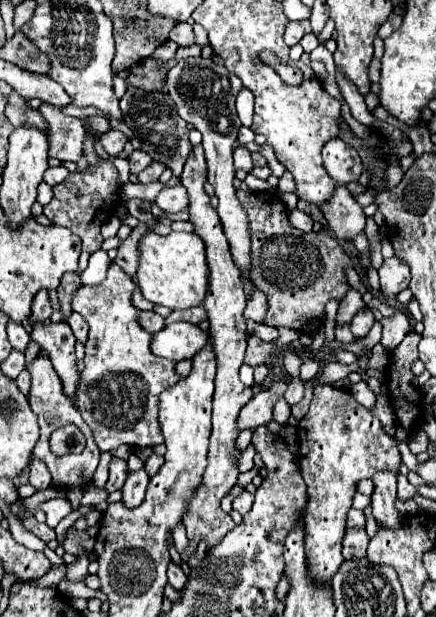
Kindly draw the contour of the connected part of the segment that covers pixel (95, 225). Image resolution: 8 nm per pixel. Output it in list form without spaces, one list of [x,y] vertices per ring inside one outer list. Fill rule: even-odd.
[[[87,131],[83,153],[89,163],[89,171],[85,173],[71,173],[64,182],[53,187],[53,199],[49,205],[45,205],[43,213],[51,219],[53,225],[61,225],[71,229],[75,235],[81,237],[83,241],[83,255],[91,255],[93,251],[101,249],[103,237],[101,237],[101,225],[105,223],[107,217],[113,215],[117,201],[121,197],[121,187],[119,187],[119,175],[117,169],[109,159],[101,159],[95,153],[95,133]]]

